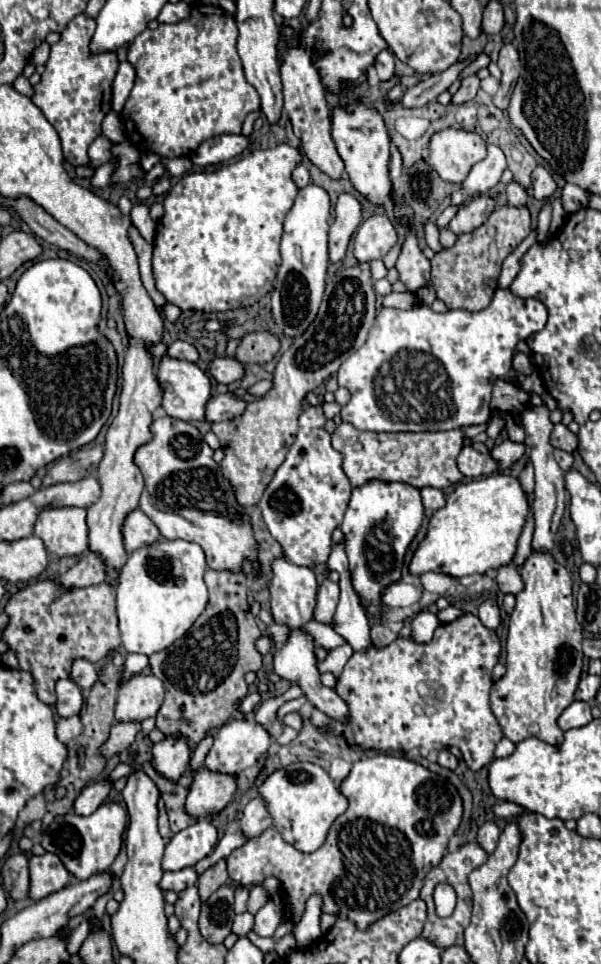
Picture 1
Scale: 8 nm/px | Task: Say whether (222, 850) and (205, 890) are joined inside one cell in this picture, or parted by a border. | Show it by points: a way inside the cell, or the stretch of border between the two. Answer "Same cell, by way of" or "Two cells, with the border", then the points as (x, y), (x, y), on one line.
Two cells, with the border (199, 876), (201, 876), (206, 870), (208, 870), (210, 866), (214, 866), (214, 864), (216, 864), (218, 860), (226, 859)

